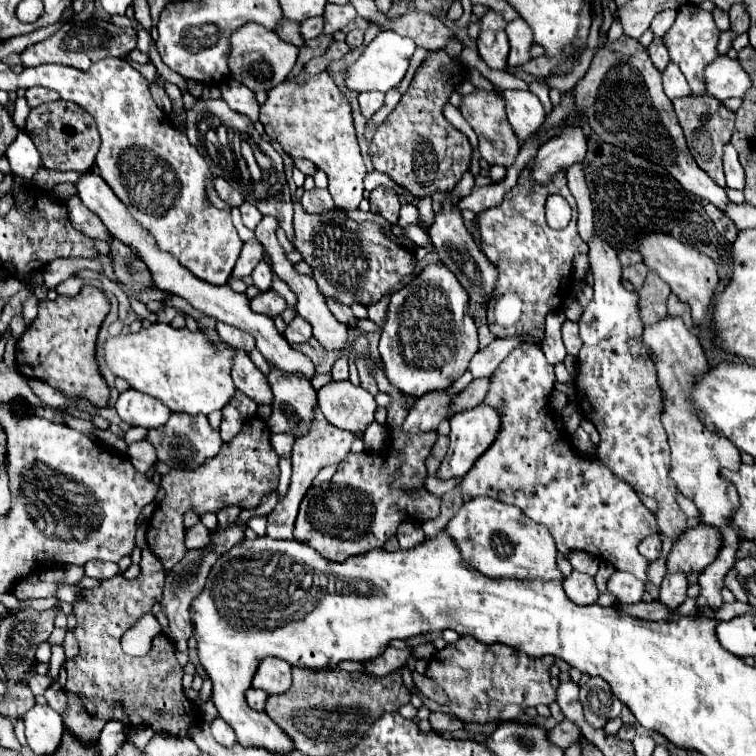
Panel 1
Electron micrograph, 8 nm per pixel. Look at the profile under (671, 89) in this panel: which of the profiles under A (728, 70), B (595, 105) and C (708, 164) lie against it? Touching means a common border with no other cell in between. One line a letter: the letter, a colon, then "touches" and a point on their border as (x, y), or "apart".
A: apart
B: touches (663, 87)
C: touches (681, 96)

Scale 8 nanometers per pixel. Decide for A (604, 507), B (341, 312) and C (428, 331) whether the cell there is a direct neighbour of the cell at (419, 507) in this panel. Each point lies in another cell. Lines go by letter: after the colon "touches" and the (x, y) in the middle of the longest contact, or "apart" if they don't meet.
A: touches (438, 515)
B: apart
C: touches (392, 383)

